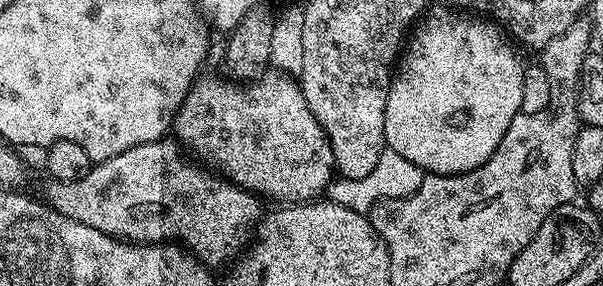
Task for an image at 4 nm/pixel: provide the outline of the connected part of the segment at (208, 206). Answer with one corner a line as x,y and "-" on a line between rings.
170,137
157,139
155,143
136,145
136,149
116,153
116,157
108,157
102,163
94,163
90,171
80,177
80,181
50,181
47,184
45,202
64,217
80,221
80,225
88,225
91,229
100,229
100,233
108,233
114,239
125,239
128,243
181,245
210,269
222,267
229,259
237,260
243,254
264,214
263,200
259,196
187,157
183,148

